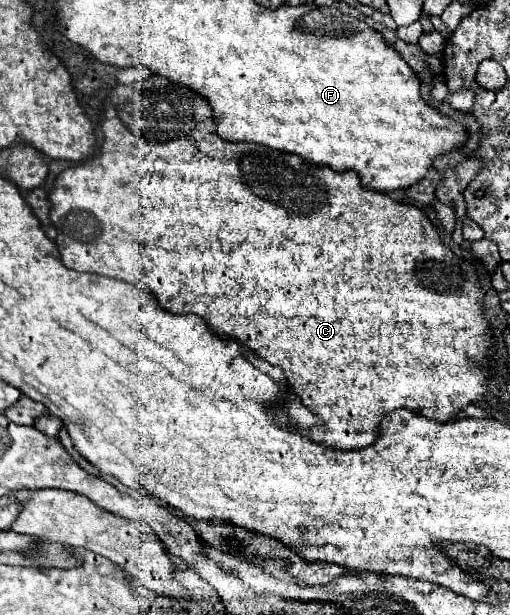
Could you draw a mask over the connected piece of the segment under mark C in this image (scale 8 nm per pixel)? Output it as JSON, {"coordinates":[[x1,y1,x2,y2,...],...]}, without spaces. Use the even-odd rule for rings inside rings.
{"coordinates":[[152,75,134,85,118,85,112,89,112,93,108,93,106,101,112,101,110,105,114,113,100,124,104,135,100,151,84,163,64,169,56,177,54,189,48,196,52,203,50,221,60,231,56,235,56,245,60,249,60,259,64,249,64,265,68,269,122,279,138,287,144,287,146,283,164,311,194,313,206,321,212,333,220,337,232,337,246,345,260,359,280,367,284,371,288,389,300,397,306,409,324,421,322,425,313,426,302,433,310,441,330,449,360,449,372,445,382,417,394,409,410,409,418,415,444,423,450,421,464,405,476,403,482,397,484,385,488,381,488,369,482,367,482,361,490,357,490,349,494,345,490,339,488,319,480,305,484,299,484,291,480,287,482,283,474,267,460,261,442,243,438,229,430,223,422,209,398,203,372,189,364,189,352,171,336,173,326,165,314,165,298,155,282,153,258,143,224,141,216,135,212,107,206,105,198,93,192,93,184,85,176,85,164,77],[144,97,148,109,148,155,158,155,150,159,148,171,144,171]]}

